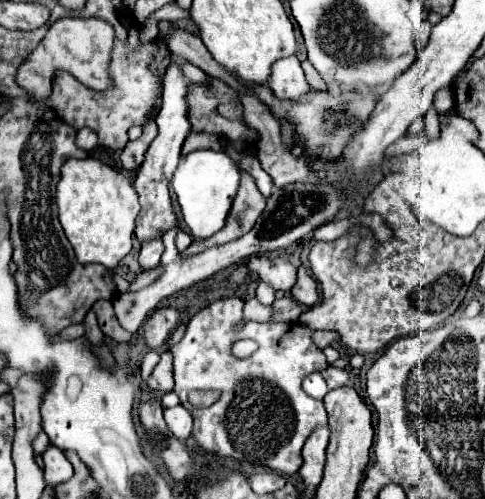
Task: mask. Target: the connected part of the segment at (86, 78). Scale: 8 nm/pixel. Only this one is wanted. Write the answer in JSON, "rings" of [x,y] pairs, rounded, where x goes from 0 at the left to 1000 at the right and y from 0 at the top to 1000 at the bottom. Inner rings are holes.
{"rings":[[[136,34],[120,38],[87,78],[82,94],[62,110],[62,118],[37,138],[33,162],[74,194],[99,194],[107,182],[107,158],[120,138],[144,142],[165,166],[190,178],[219,178],[231,170],[223,154],[227,102],[235,86],[235,58],[206,38],[165,38]]]}

